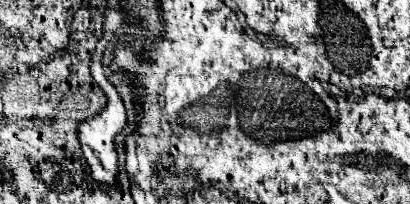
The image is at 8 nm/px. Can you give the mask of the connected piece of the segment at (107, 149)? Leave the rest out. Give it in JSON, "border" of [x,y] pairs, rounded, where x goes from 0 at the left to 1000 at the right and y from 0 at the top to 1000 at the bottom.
{"border":[[[249,186],[239,216],[234,216],[234,255],[224,275],[224,314],[220,314],[220,353],[224,353],[224,382],[229,402],[249,431],[249,451],[259,461],[259,529],[195,598],[190,608],[190,686],[195,686],[195,725],[200,725],[200,765],[210,784],[210,804],[220,814],[220,843],[224,843],[224,873],[234,892],[254,892],[254,902],[278,902],[283,892],[283,853],[288,853],[288,775],[283,775],[283,716],[278,716],[278,667],[307,618],[307,539],[302,539],[302,510],[293,490],[293,461],[283,451],[283,431],[259,392],[254,373],[254,343],[249,343],[249,265],[254,265],[254,235],[259,235],[259,196]]]}

